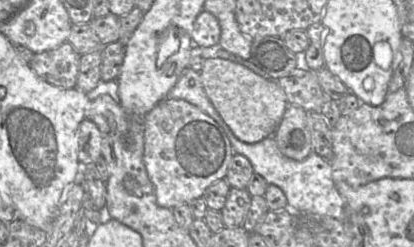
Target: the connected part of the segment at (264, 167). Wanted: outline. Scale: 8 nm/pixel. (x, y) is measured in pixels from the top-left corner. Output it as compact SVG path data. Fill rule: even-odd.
M269 136L254 145L243 144L244 142L233 141L234 154L245 156L253 171L262 176L268 184L279 187L288 202L291 211L302 214L329 216L341 223L344 219L345 201L336 187L337 174L332 170L329 162L313 151L305 160L295 161L284 156L273 138Z

